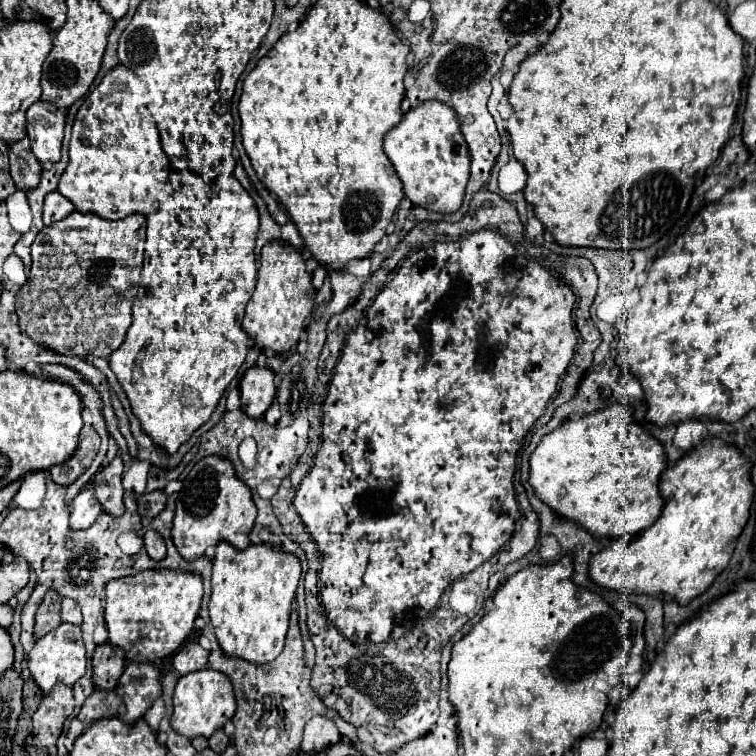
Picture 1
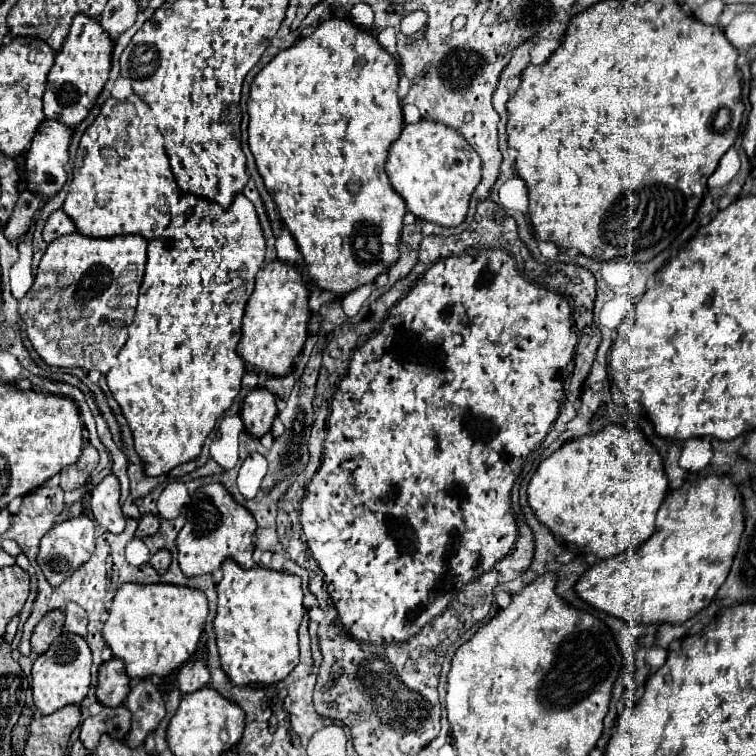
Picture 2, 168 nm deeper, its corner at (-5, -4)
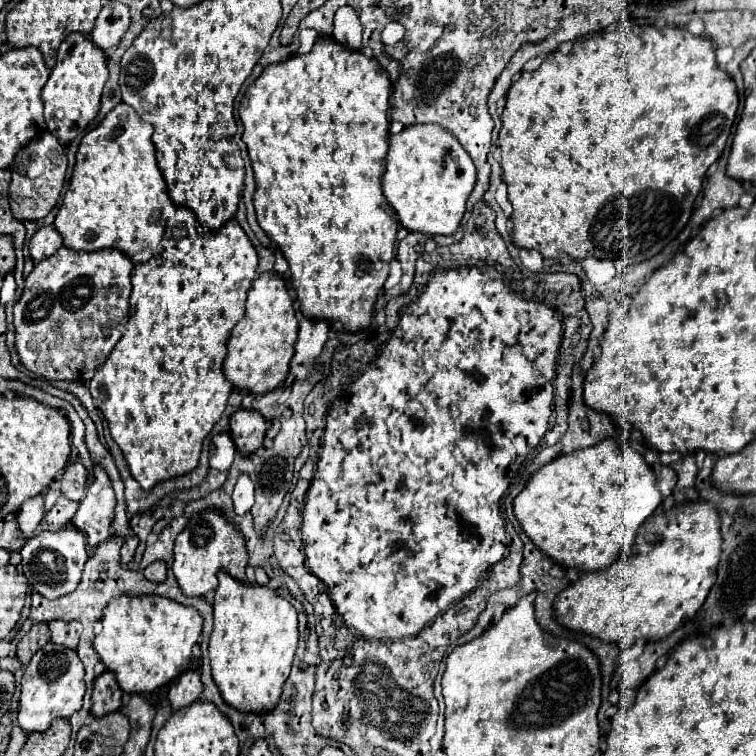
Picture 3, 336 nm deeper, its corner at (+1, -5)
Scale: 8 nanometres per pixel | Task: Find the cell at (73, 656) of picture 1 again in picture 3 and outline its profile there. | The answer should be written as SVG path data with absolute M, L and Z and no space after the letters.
M53 642L45 644L31 662L25 666L25 674L21 678L21 696L19 696L19 710L17 722L25 734L45 732L55 718L69 718L81 708L83 694L85 694L85 680L83 680L83 664L77 658L75 650L65 646L57 646Z

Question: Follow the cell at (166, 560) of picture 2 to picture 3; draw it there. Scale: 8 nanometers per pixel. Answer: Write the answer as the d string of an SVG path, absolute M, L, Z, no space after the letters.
M155 562L155 564L151 564L151 566L147 566L143 570L145 578L151 580L151 582L155 582L155 584L159 584L159 582L163 582L167 578L165 572L167 572L167 564L165 562Z

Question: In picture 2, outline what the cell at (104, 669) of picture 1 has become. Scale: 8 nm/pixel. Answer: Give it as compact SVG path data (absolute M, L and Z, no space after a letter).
M117 657L105 661L99 667L99 683L97 683L97 699L107 707L115 707L125 703L129 693L129 675L125 673L125 663Z

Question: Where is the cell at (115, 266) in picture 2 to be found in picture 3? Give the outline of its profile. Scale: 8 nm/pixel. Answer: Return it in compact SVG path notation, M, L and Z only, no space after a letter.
M61 246L57 254L35 264L33 272L25 278L21 298L13 306L15 350L21 364L29 372L47 380L91 380L99 364L105 362L123 334L123 324L129 314L131 270L133 262L129 262L125 254L117 254L117 250L97 250L93 254L81 254L65 246Z

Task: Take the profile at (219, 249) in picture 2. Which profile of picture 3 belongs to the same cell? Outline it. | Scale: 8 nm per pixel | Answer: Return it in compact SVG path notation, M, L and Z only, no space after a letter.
M183 206L177 208L175 218L165 228L159 254L153 256L149 262L133 268L133 272L131 272L131 296L129 296L129 320L125 322L125 334L119 338L119 342L115 344L115 348L109 354L109 358L105 360L105 364L95 372L95 376L91 380L91 386L95 386L97 390L91 390L91 396L97 402L99 410L103 412L105 420L109 422L109 432L111 432L113 440L119 444L119 448L121 448L121 452L123 452L123 456L127 460L131 476L141 484L143 490L149 492L153 486L157 486L163 480L189 474L199 464L203 440L213 430L215 422L221 418L221 414L223 414L223 410L227 406L229 394L233 390L233 386L229 386L227 378L223 376L221 364L223 364L223 358L225 358L229 332L233 330L233 326L245 314L245 294L251 288L251 284L255 280L255 274L257 274L257 252L255 252L253 244L249 242L247 234L243 232L243 228L235 220L225 224L221 230L205 230L205 226L201 226L197 222L197 218L193 218L193 212L185 210Z

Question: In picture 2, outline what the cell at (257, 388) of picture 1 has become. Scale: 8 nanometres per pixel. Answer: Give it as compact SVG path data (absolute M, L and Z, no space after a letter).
M255 387L247 393L241 407L241 419L247 433L253 437L263 437L271 429L273 419L277 417L275 399L277 397L265 387Z

